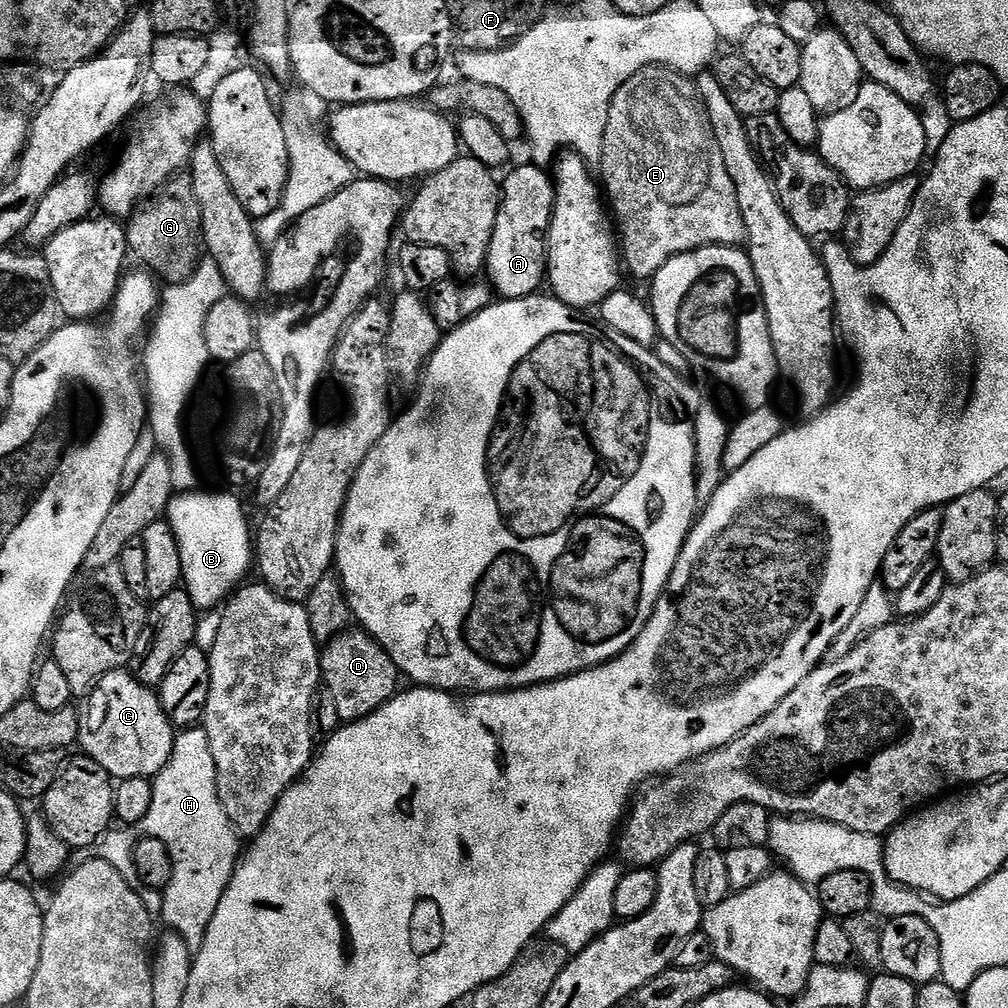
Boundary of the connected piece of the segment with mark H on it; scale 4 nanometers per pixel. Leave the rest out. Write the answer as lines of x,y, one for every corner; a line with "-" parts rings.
203,726
183,729
177,735
172,747
172,757
152,780
152,789
154,802
150,802
150,810
138,828
143,835
158,838
158,842
162,842
166,850
170,850
170,858
174,862
174,874
170,878
168,887
162,892
164,920
172,927
169,929
180,936
182,942
186,942
189,950
196,953
206,938
206,930
210,930
214,910
218,910
218,902
222,902
222,894
226,894
226,886
230,886
230,878
242,855
241,837
230,822
230,818
226,818
226,810
222,810
222,802
218,798
214,754
210,754
210,738
206,738

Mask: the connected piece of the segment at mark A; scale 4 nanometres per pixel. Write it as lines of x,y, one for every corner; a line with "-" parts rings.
525,162
521,168
514,169
508,177
503,177
498,222
494,226
494,238
490,242
486,265
486,276
489,276
487,279
497,297
517,300
541,291
540,283
543,285
546,280
546,233
552,224
552,211
555,205
556,185
553,177
545,169

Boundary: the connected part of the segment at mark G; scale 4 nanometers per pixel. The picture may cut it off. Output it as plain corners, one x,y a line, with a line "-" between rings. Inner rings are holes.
177,174
143,207
132,213
126,224
128,251
133,257
137,256
145,264
141,265
161,281
168,280
164,282
169,285
182,284
195,275
202,259
201,226
202,210
198,210
192,177

